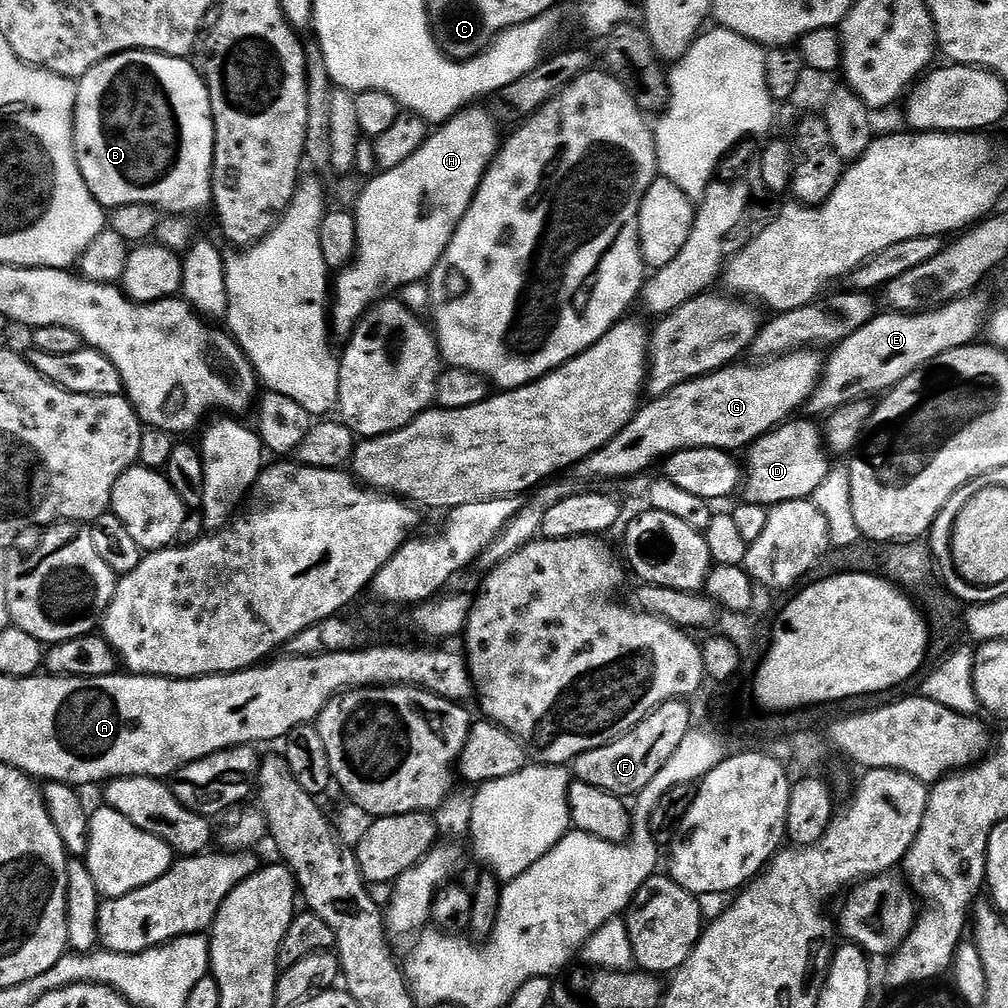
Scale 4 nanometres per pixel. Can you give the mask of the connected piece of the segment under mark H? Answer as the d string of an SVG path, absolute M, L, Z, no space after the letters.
M469 106L463 108L461 112L457 112L451 120L445 120L429 135L428 141L418 150L414 150L414 154L410 154L410 158L406 158L406 162L402 162L402 166L394 166L393 168L385 168L379 174L373 175L367 181L368 184L359 189L358 195L354 203L354 215L356 217L356 230L358 232L358 242L356 243L356 256L347 268L339 269L337 278L334 280L334 299L330 304L330 328L333 333L336 332L341 338L351 336L356 324L361 316L368 311L374 304L379 304L381 300L396 294L399 288L404 288L407 284L416 284L427 281L431 277L432 272L436 268L436 263L442 258L442 254L446 250L446 246L450 246L450 242L454 238L454 234L458 230L458 226L462 222L462 218L466 214L466 210L470 210L470 202L474 202L474 194L478 190L478 186L482 182L482 178L486 174L486 170L492 165L492 160L496 157L496 153L500 151L502 143L502 135L496 129L496 120L487 112L486 109L480 108L484 106Z

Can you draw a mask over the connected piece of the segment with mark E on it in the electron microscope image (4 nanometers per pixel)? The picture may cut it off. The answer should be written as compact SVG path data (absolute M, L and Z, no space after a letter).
M969 294L929 312L909 316L905 312L893 311L886 316L878 314L831 349L832 357L827 357L820 385L809 398L807 411L812 411L813 417L824 418L850 402L869 399L873 395L871 392L887 393L888 389L902 382L902 378L938 358L938 354L973 343L979 332L981 335L989 312L990 304L980 294Z

